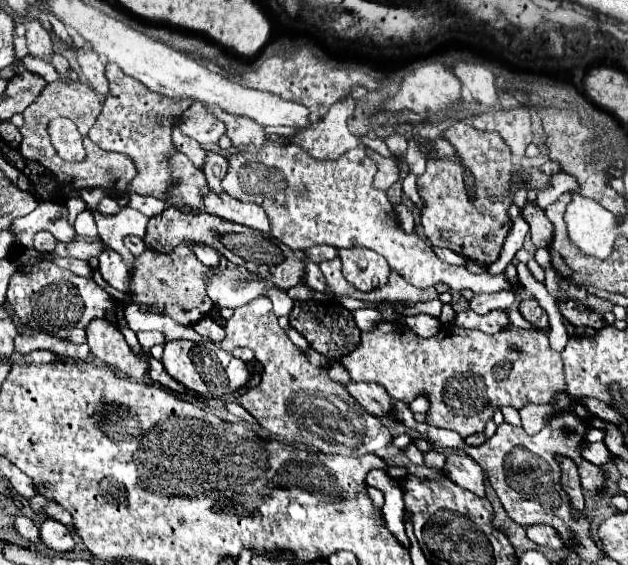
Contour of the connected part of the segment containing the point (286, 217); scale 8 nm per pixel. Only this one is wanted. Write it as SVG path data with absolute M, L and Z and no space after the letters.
M293 144L263 146L261 154L257 154L257 162L265 162L265 166L273 166L273 170L277 170L277 188L271 188L271 194L245 194L241 174L237 174L237 166L241 166L241 162L237 162L237 152L225 154L225 158L229 168L223 178L223 190L237 200L261 206L269 218L271 236L287 244L291 250L307 250L315 244L329 244L333 248L365 246L385 256L389 266L417 288L429 288L437 282L445 282L451 290L469 288L475 294L511 290L505 272L491 274L489 270L483 270L481 274L471 274L463 266L439 260L425 240L421 240L415 232L405 232L397 222L395 208L387 194L373 186L377 166L361 146L329 162L309 158L301 146Z

